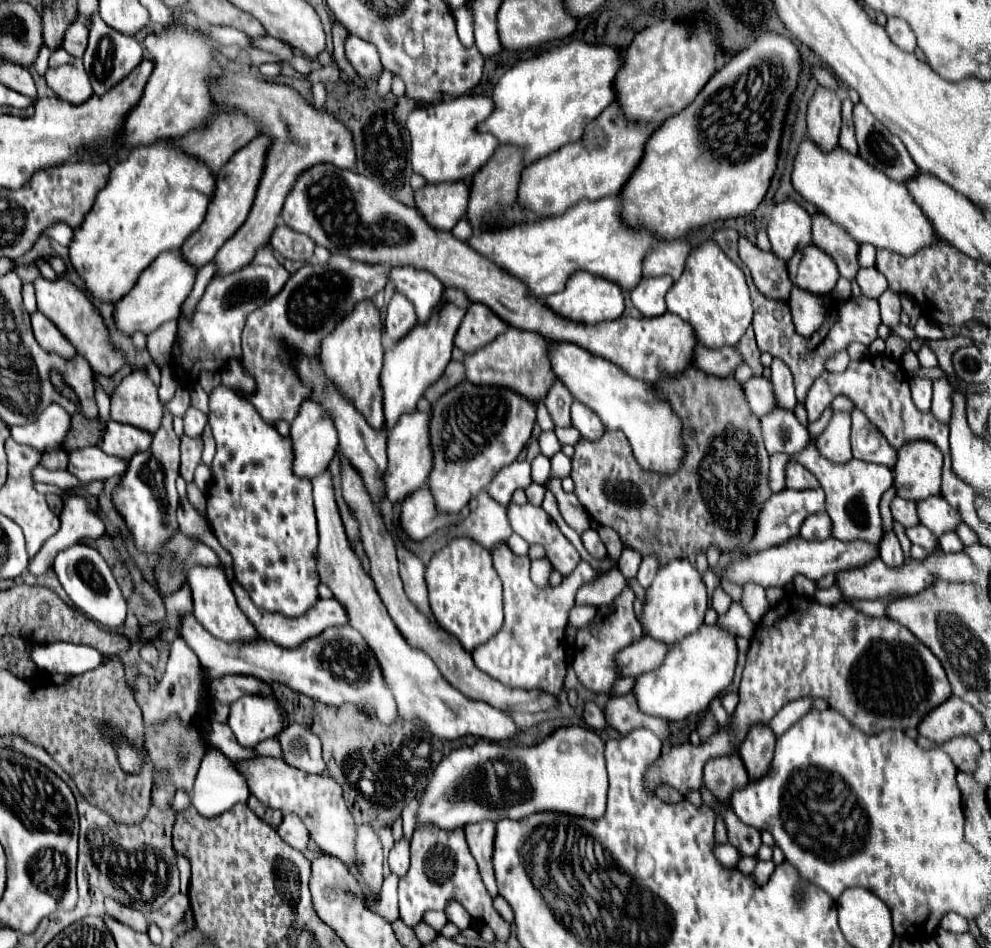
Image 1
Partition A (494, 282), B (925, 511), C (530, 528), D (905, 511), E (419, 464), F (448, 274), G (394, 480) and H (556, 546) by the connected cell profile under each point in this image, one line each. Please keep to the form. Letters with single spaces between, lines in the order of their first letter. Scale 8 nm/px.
A F
B
C H
D
E G

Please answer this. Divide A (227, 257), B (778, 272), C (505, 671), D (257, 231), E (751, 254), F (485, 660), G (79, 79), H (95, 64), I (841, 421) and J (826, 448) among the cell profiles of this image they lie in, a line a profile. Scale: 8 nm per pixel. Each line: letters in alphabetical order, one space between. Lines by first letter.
A D
B E
C F
G
H
I J

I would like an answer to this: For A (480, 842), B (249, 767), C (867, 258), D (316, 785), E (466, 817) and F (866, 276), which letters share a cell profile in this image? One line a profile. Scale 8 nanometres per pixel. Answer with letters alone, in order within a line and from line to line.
A
B D
C
E
F

